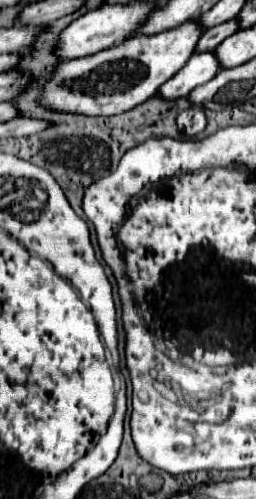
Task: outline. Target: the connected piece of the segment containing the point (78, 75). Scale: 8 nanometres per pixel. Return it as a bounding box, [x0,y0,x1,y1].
[40,20,206,116]

